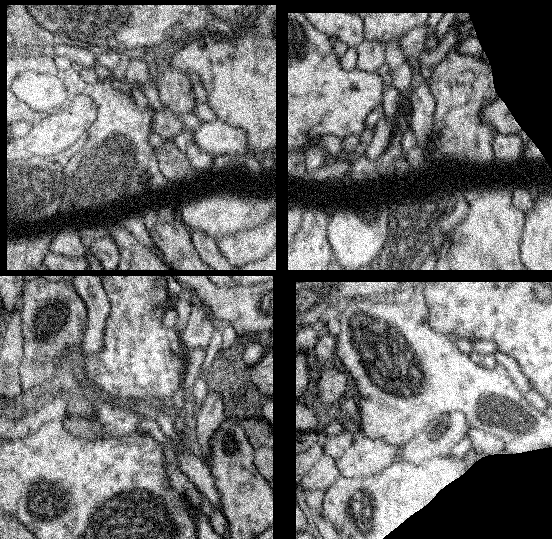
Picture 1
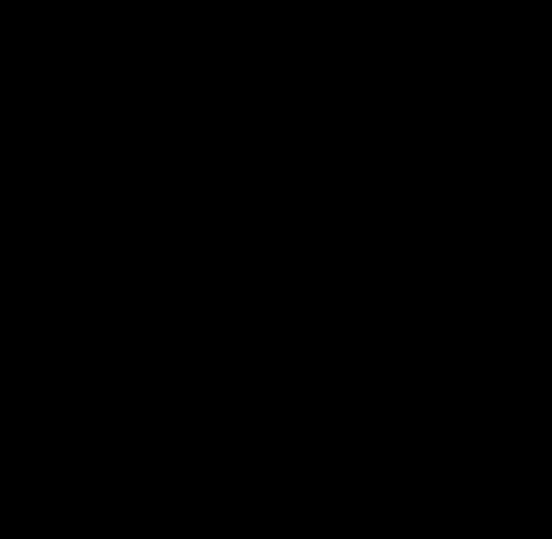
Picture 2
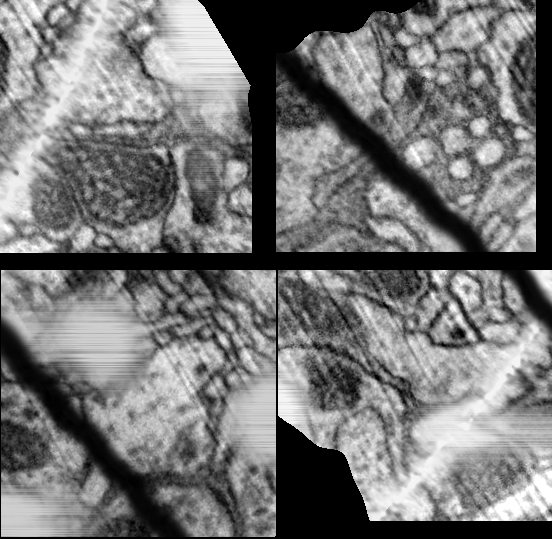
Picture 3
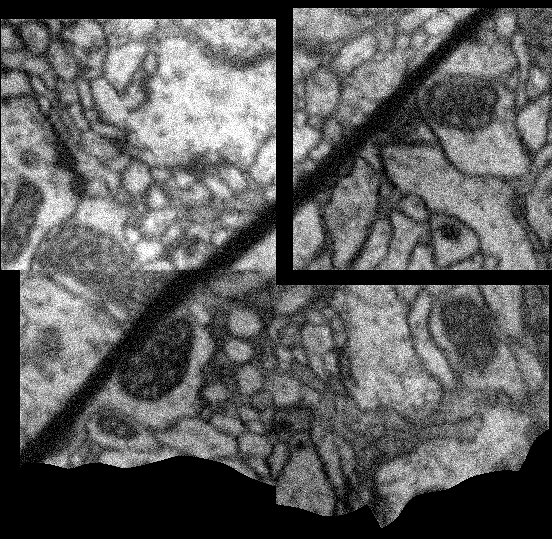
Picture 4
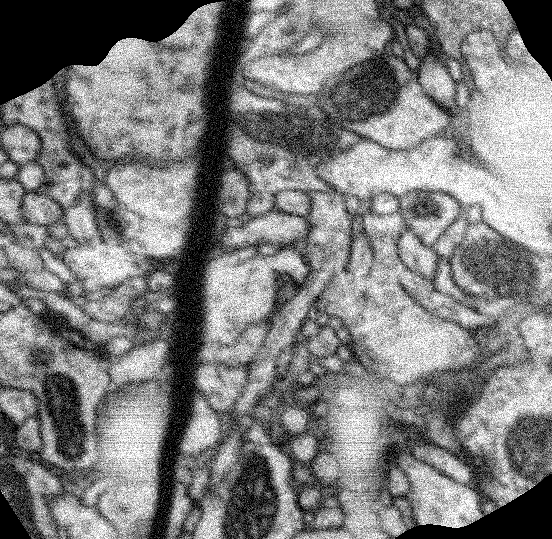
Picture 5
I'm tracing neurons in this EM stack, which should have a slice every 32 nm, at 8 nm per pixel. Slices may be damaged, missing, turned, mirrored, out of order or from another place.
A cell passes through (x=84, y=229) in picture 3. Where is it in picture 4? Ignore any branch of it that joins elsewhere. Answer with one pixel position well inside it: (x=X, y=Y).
(x=152, y=248)

